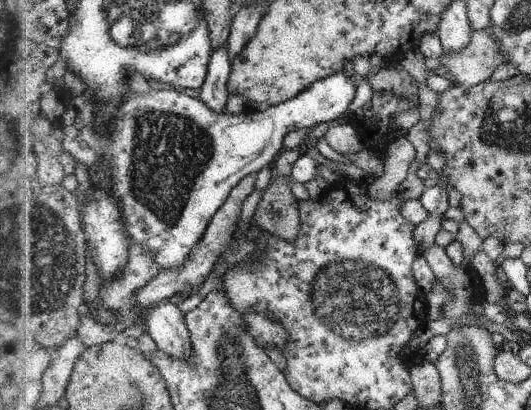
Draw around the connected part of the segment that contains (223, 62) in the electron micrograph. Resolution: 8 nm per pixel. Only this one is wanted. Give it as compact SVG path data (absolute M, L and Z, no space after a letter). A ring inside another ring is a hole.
M229 46L215 51L210 73L207 82L201 88L200 97L218 113L227 112L233 69Z

